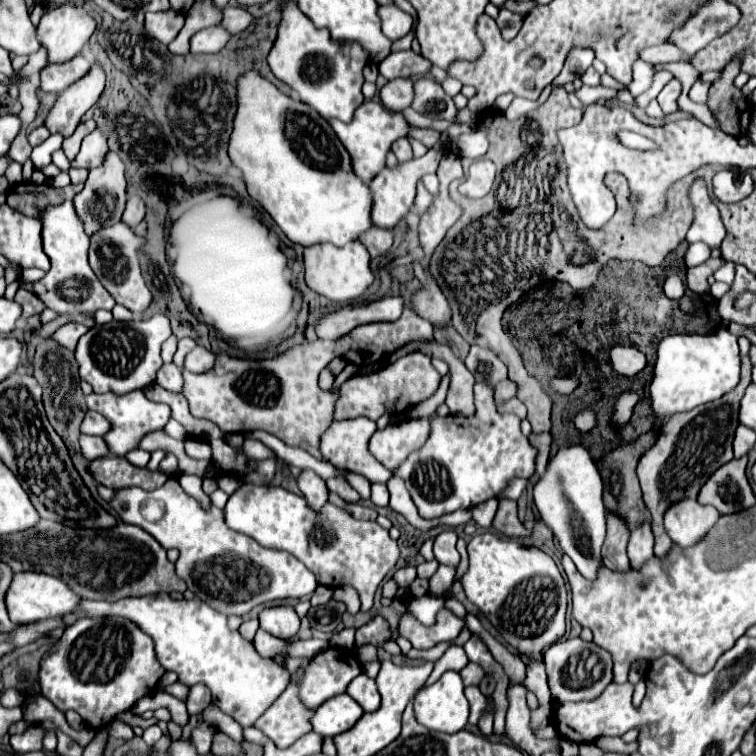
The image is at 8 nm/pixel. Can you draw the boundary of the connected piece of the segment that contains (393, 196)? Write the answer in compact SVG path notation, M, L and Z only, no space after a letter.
M428 149L428 153L420 159L414 159L412 163L400 163L396 169L384 169L372 183L370 183L370 191L374 195L374 207L372 207L372 221L376 227L394 231L396 225L400 221L404 221L404 217L410 213L414 199L416 199L416 183L422 175L426 173L434 173L438 169L438 163L442 159L442 153L436 149Z

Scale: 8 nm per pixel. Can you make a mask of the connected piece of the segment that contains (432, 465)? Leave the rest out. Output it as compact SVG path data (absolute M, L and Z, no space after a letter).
M476 383L476 415L446 415L432 421L432 435L422 451L410 455L396 475L404 477L406 487L424 519L438 519L456 509L472 509L478 503L498 497L510 481L534 475L536 449L520 431L520 417L502 415L494 407L492 385Z

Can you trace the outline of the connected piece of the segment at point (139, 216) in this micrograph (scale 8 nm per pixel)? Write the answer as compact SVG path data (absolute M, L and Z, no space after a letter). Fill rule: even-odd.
M130 195L128 203L126 203L126 211L122 215L124 223L130 223L130 227L136 227L146 215L146 203L142 197L138 195Z

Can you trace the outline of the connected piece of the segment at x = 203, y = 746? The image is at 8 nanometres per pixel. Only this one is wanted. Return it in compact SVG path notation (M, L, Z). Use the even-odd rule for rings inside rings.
M202 723L202 725L198 725L192 731L192 743L196 745L196 749L198 749L200 755L206 755L210 751L212 739L214 739L216 733L218 733L218 729L212 727L212 725L208 725L208 723Z

